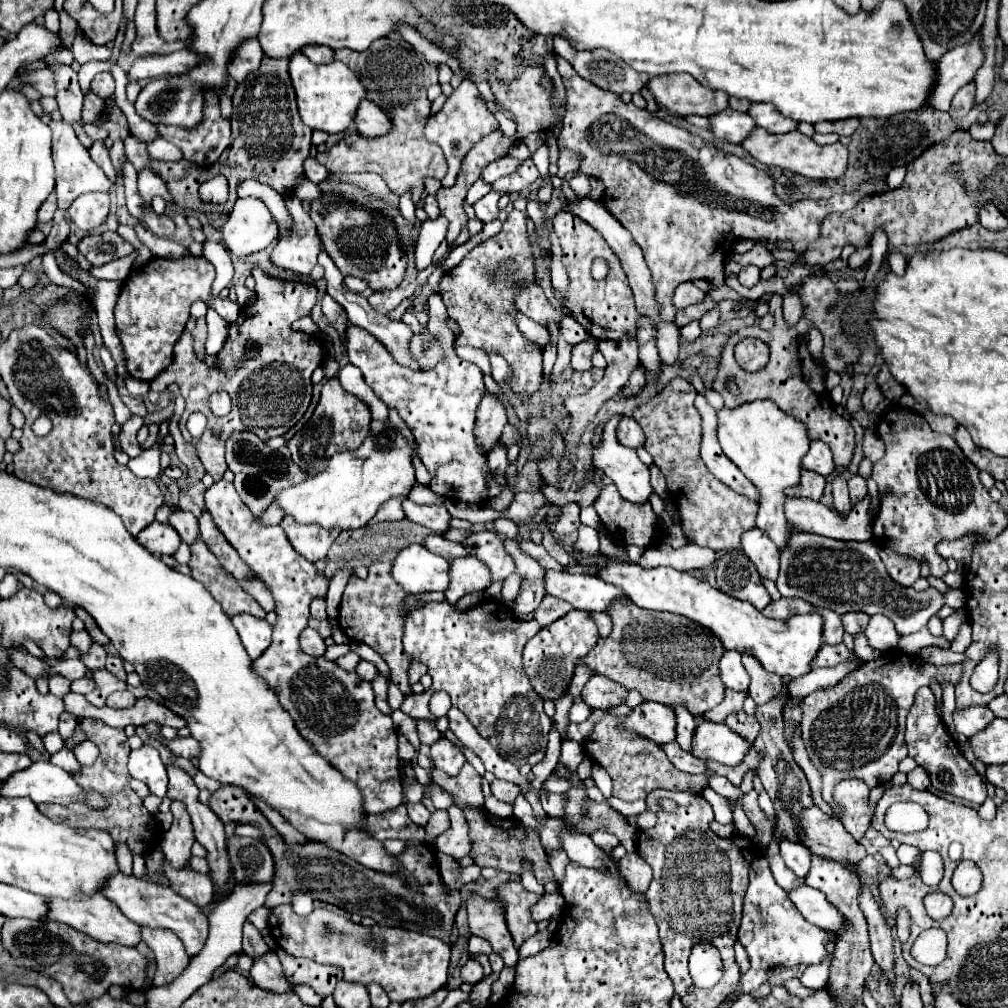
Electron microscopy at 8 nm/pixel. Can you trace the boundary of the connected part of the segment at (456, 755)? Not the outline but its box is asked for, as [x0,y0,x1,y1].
[430,737,466,775]

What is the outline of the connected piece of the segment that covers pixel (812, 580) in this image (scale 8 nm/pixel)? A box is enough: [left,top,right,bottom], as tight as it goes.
[776,529,944,635]

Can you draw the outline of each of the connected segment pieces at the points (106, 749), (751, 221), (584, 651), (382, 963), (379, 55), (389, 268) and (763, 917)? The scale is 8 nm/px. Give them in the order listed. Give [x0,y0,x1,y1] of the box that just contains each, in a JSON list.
[[38,719,158,853],[558,57,886,319],[522,609,598,701],[270,905,452,1003],[318,37,446,203],[310,191,408,291],[738,855,834,993]]

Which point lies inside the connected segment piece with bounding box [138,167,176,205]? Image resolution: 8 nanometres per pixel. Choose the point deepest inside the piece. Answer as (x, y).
(149, 183)

